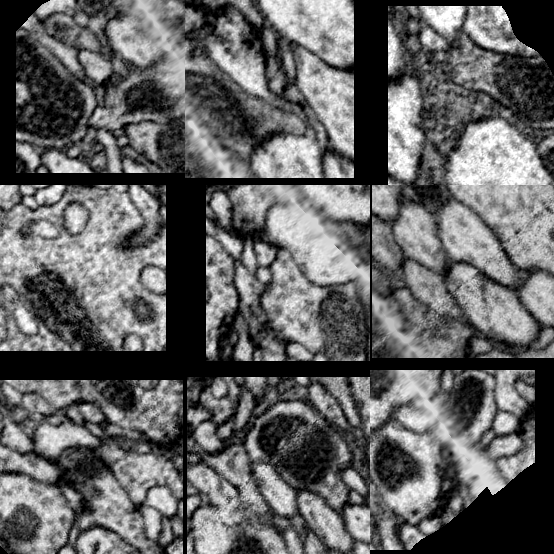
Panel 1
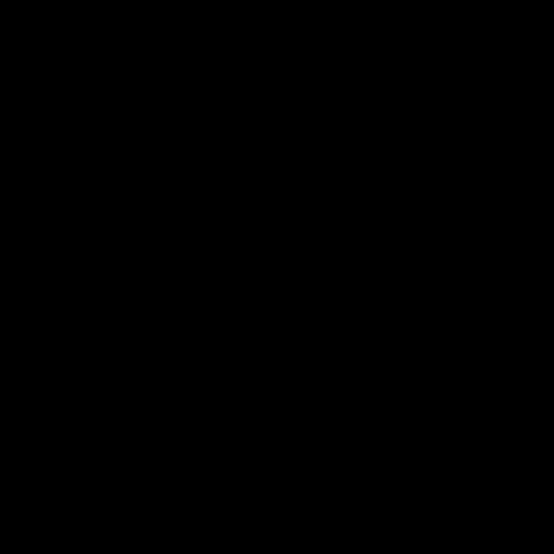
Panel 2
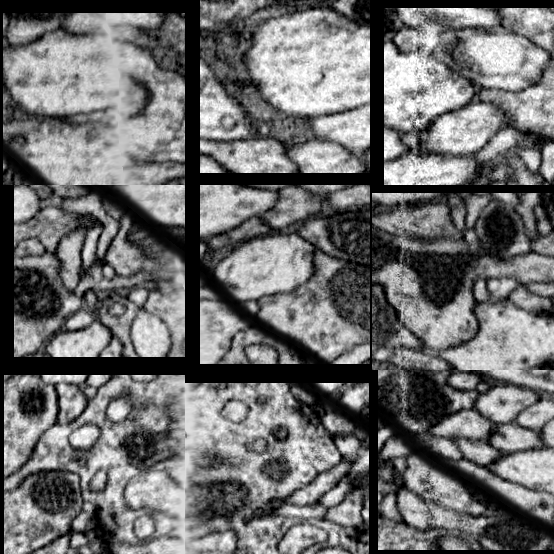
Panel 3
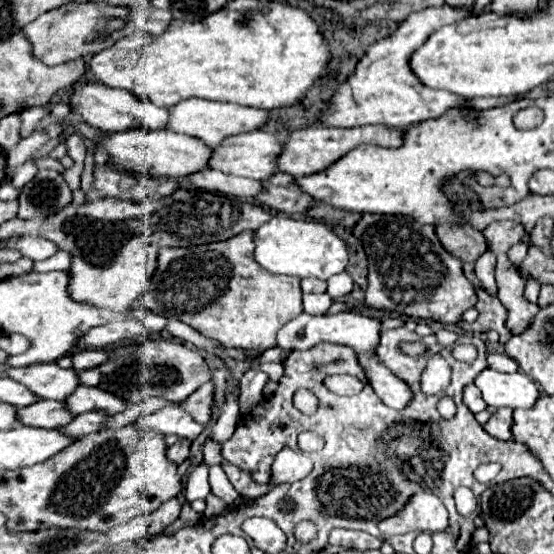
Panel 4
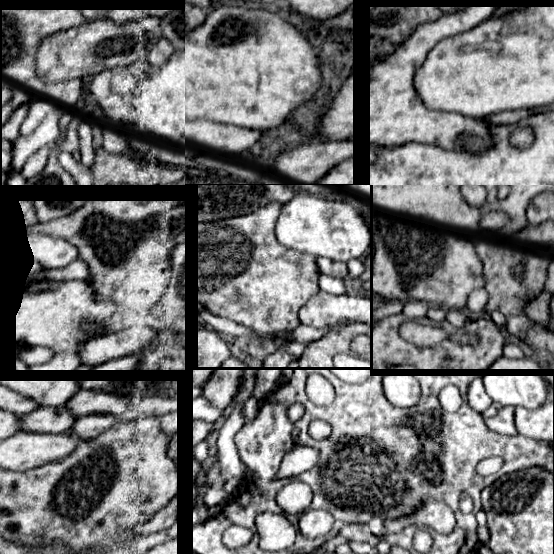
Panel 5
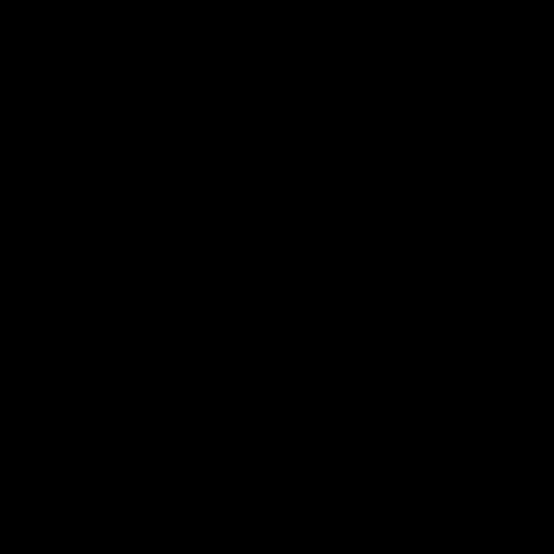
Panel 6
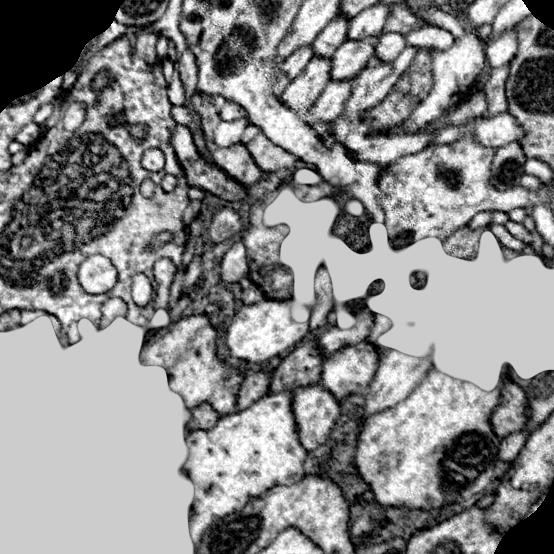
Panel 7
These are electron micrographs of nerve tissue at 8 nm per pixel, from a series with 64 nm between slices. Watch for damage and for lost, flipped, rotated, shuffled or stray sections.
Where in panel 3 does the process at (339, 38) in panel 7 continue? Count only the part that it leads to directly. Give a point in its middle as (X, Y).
(507, 439)

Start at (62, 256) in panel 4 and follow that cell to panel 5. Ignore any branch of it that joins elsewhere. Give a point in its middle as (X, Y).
(78, 271)

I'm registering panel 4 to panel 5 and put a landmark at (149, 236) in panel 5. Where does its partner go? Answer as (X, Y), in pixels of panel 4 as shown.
(129, 236)

